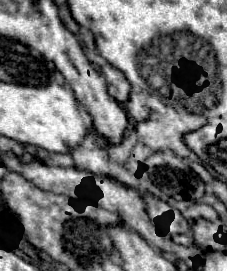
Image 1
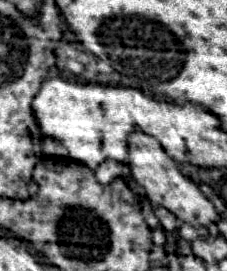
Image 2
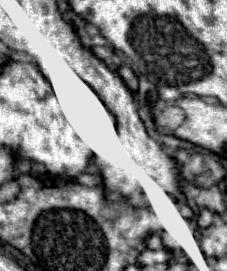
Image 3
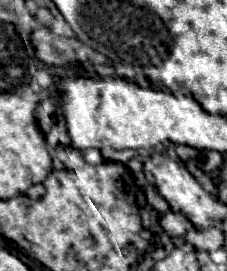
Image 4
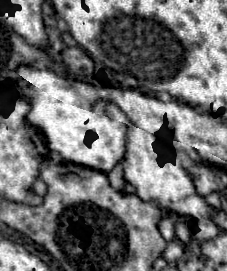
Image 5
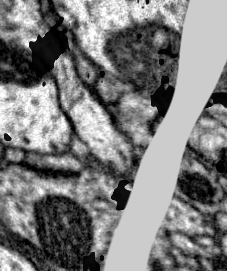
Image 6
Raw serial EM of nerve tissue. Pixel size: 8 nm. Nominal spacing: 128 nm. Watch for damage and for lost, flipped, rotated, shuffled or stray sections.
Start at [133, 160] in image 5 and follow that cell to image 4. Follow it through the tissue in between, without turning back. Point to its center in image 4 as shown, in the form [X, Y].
[186, 195]

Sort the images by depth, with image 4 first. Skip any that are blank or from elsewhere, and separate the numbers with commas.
4, 2, 5, 3, 6, 1

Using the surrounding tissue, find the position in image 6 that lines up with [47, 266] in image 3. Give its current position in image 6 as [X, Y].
[47, 253]

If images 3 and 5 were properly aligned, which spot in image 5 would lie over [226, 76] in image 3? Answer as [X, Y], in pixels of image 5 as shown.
[208, 78]

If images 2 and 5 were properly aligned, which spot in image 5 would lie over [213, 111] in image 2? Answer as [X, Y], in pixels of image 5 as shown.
[203, 107]

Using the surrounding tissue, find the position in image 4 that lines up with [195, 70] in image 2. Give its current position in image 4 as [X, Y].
[190, 57]

